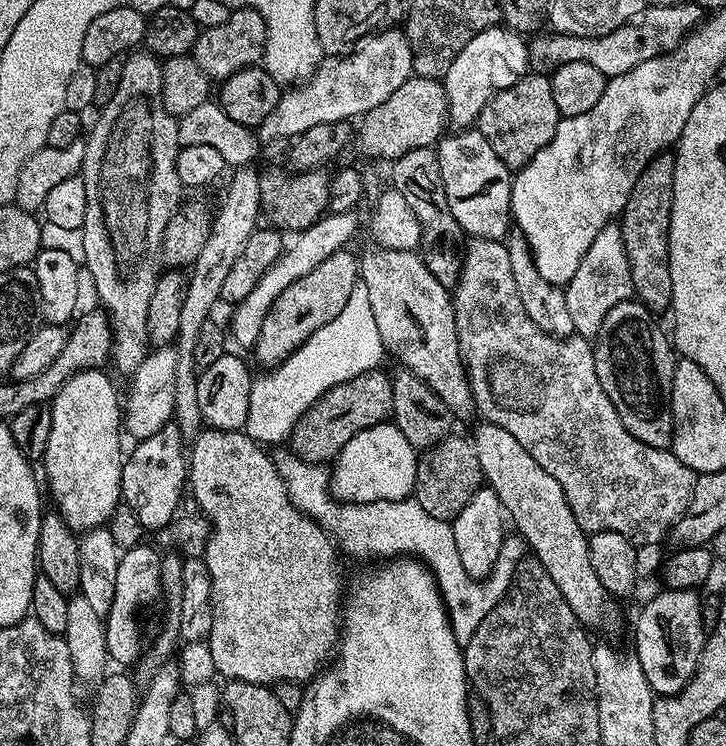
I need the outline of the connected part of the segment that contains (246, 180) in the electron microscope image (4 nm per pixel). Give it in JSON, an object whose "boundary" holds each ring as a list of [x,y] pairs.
{"boundary":[[[245,166],[235,169],[231,174],[232,181],[228,184],[228,189],[224,192],[224,197],[220,200],[220,209],[215,209],[212,218],[212,230],[206,238],[206,246],[202,246],[202,254],[191,264],[188,272],[188,285],[186,286],[186,299],[182,302],[182,319],[178,325],[178,334],[174,341],[174,347],[178,354],[178,374],[174,382],[174,410],[172,415],[174,422],[180,428],[180,433],[185,438],[195,437],[196,433],[201,431],[202,421],[200,411],[198,410],[198,386],[196,385],[198,373],[194,366],[194,341],[198,338],[198,330],[213,315],[212,307],[221,303],[222,285],[226,279],[229,270],[234,267],[238,254],[242,254],[242,249],[246,246],[246,238],[254,234],[262,220],[262,205],[260,203],[260,178],[261,173],[255,172],[255,167]]]}

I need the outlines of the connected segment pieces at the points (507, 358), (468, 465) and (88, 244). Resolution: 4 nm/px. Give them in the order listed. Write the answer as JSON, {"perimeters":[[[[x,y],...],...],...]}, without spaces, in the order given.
{"perimeters":[[[[475,238],[467,241],[466,247],[462,252],[460,262],[460,276],[454,285],[454,295],[452,296],[452,305],[454,306],[454,318],[456,319],[456,329],[458,330],[458,342],[460,343],[460,353],[464,356],[464,366],[468,370],[468,380],[472,383],[472,403],[477,413],[481,412],[483,419],[490,424],[497,424],[506,430],[510,430],[510,434],[514,434],[514,438],[518,438],[518,442],[522,442],[522,446],[526,446],[526,450],[530,454],[530,458],[534,458],[534,462],[538,462],[538,466],[542,466],[542,470],[546,470],[546,474],[551,474],[558,481],[558,486],[562,486],[562,494],[566,494],[566,502],[570,502],[570,506],[574,510],[574,518],[578,518],[578,526],[582,526],[582,530],[586,533],[594,532],[617,532],[622,534],[631,544],[643,546],[643,544],[656,544],[660,539],[667,537],[671,533],[672,528],[679,522],[680,515],[688,509],[688,503],[692,497],[692,491],[696,485],[697,473],[692,472],[682,462],[678,462],[678,458],[668,448],[655,448],[654,446],[646,446],[646,442],[638,442],[638,438],[634,438],[634,434],[630,434],[630,430],[626,430],[626,426],[622,426],[622,422],[618,418],[618,410],[614,410],[614,402],[610,402],[610,398],[606,394],[606,390],[602,390],[602,382],[598,382],[598,374],[594,366],[594,348],[591,343],[583,336],[575,334],[567,338],[557,338],[548,332],[544,332],[530,318],[530,314],[526,314],[526,306],[522,306],[522,298],[518,298],[518,286],[514,283],[514,270],[510,270],[510,254],[508,253],[507,243],[498,240],[477,240]]],[[[453,434],[440,440],[432,448],[423,449],[419,453],[416,461],[416,490],[414,499],[416,503],[422,506],[422,510],[426,510],[426,514],[430,514],[439,520],[451,520],[466,506],[466,502],[470,502],[470,498],[474,498],[474,494],[485,483],[482,470],[478,466],[478,454],[474,454],[474,446],[471,439],[467,435],[459,436]]],[[[136,50],[124,60],[122,82],[114,98],[99,113],[92,133],[84,140],[82,179],[86,186],[86,218],[84,219],[85,258],[83,267],[92,275],[99,307],[107,312],[112,324],[111,363],[126,374],[136,373],[148,357],[150,345],[146,320],[150,314],[150,298],[156,279],[162,271],[160,247],[166,226],[182,203],[176,159],[182,147],[178,138],[178,120],[164,105],[164,65],[147,50]]]]}

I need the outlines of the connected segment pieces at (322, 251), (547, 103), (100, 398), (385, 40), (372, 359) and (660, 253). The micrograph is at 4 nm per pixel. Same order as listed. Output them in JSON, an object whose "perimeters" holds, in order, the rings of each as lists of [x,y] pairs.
{"perimeters":[[[[347,211],[345,214],[327,213],[308,228],[297,233],[297,236],[293,239],[295,240],[294,244],[291,243],[285,247],[282,255],[274,262],[273,266],[270,266],[269,270],[266,270],[257,286],[254,286],[253,293],[233,307],[231,311],[233,312],[232,328],[230,324],[231,337],[233,334],[235,340],[242,346],[255,347],[262,322],[265,320],[266,314],[269,313],[270,306],[277,300],[278,295],[282,294],[287,286],[293,285],[298,278],[305,277],[326,258],[330,258],[330,255],[343,251],[358,230],[359,216],[360,214],[357,211]]],[[[544,74],[523,76],[514,86],[502,88],[482,106],[482,114],[476,119],[475,127],[490,142],[494,154],[502,158],[508,168],[519,170],[526,166],[554,138],[562,117],[558,105],[554,103],[552,81]]],[[[87,368],[76,372],[66,381],[50,402],[50,442],[46,442],[46,454],[42,461],[48,488],[52,491],[55,511],[72,528],[73,533],[83,534],[107,525],[114,510],[122,503],[120,487],[125,457],[120,456],[120,436],[122,437],[122,396],[116,393],[107,371]]],[[[398,28],[383,29],[360,39],[353,52],[345,56],[325,57],[313,76],[304,83],[289,87],[281,93],[278,106],[271,112],[265,122],[257,129],[261,145],[271,139],[288,137],[291,140],[310,130],[313,126],[333,124],[334,121],[352,120],[363,116],[379,103],[390,98],[394,91],[402,86],[413,75],[413,52],[409,45],[408,36]]],[[[367,307],[363,309],[362,318],[353,328],[329,326],[322,330],[314,330],[298,350],[294,350],[283,362],[275,368],[265,371],[264,376],[257,375],[252,381],[250,394],[250,414],[246,414],[243,431],[248,433],[251,440],[261,446],[279,445],[291,437],[297,422],[315,406],[320,399],[334,386],[347,380],[358,378],[367,372],[377,371],[381,367],[380,359],[386,356],[386,349],[382,342],[382,334],[378,334],[378,326],[374,323],[374,313]]],[[[665,150],[654,157],[638,174],[634,190],[623,212],[618,217],[622,230],[622,242],[626,246],[626,258],[630,262],[632,290],[635,299],[645,304],[653,314],[667,313],[672,306],[672,283],[670,282],[670,210],[674,202],[674,166],[676,157]]]]}

